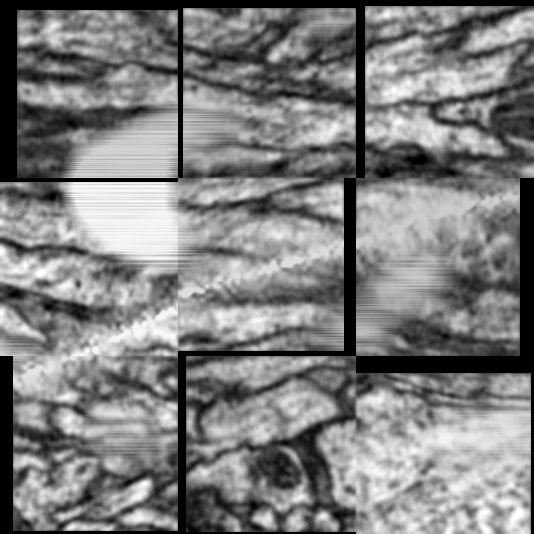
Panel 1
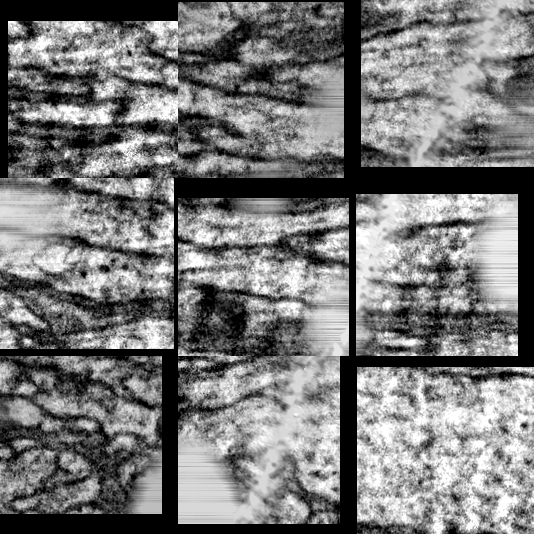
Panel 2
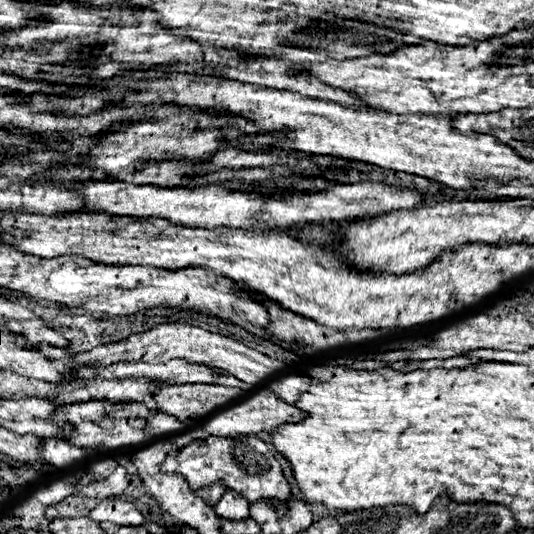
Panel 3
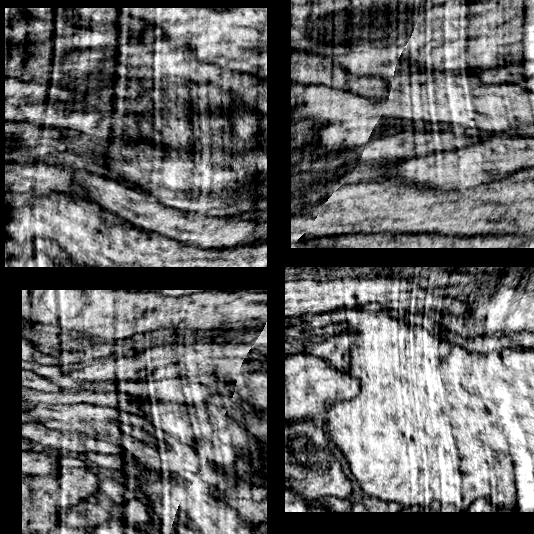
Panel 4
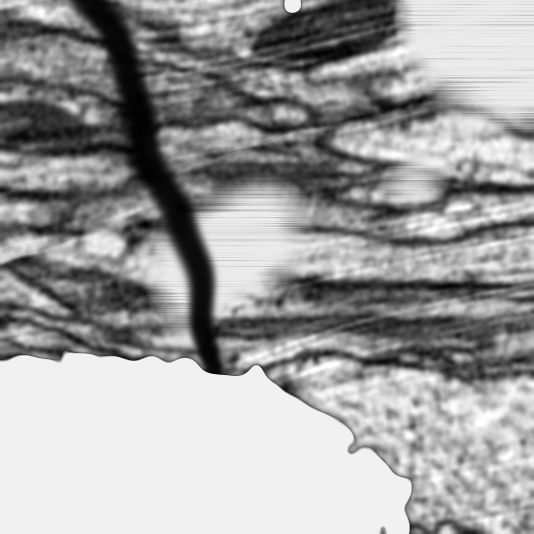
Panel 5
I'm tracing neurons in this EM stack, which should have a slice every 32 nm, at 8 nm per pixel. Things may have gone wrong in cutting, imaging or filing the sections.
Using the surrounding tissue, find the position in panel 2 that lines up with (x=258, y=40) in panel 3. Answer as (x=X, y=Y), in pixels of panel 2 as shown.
(x=238, y=47)

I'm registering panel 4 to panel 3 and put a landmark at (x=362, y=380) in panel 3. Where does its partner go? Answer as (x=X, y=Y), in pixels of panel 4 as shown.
(x=403, y=337)

